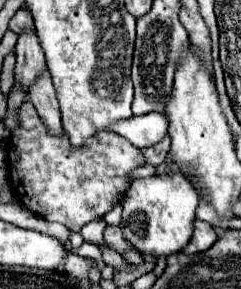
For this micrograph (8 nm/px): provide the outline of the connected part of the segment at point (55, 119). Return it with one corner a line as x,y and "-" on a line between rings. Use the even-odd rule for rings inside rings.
42,75
34,85
32,91
28,93
32,105
38,111
38,117
42,119
42,123
46,125
50,135
62,135
62,121
60,121
60,107
58,107
58,99
56,99
56,91
52,85
50,75

